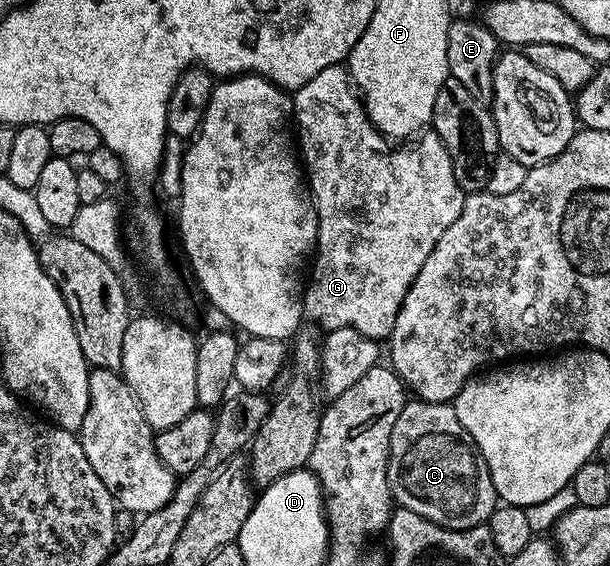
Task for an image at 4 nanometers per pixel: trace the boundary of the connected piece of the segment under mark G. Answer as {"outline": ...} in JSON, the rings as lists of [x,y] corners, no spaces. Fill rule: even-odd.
{"outline":[[[335,64],[322,70],[319,74],[314,74],[314,78],[310,78],[310,82],[306,82],[306,86],[295,89],[291,102],[294,124],[298,129],[298,156],[306,169],[306,187],[312,197],[312,205],[316,207],[316,217],[320,220],[314,259],[311,261],[310,275],[307,277],[304,289],[303,319],[321,324],[324,330],[353,328],[358,330],[358,334],[366,334],[371,340],[387,341],[394,330],[398,310],[402,306],[414,278],[418,278],[418,270],[422,270],[422,262],[426,262],[426,258],[430,258],[430,250],[434,250],[434,246],[438,246],[438,238],[442,238],[442,234],[448,229],[450,222],[454,222],[454,218],[458,218],[458,214],[462,214],[466,194],[454,178],[454,166],[450,166],[450,154],[446,154],[446,146],[440,141],[438,134],[431,130],[425,131],[423,135],[411,142],[397,143],[400,144],[397,148],[380,148],[382,137],[369,122],[368,113],[364,110],[363,99],[350,87],[347,67],[340,64]]]}

